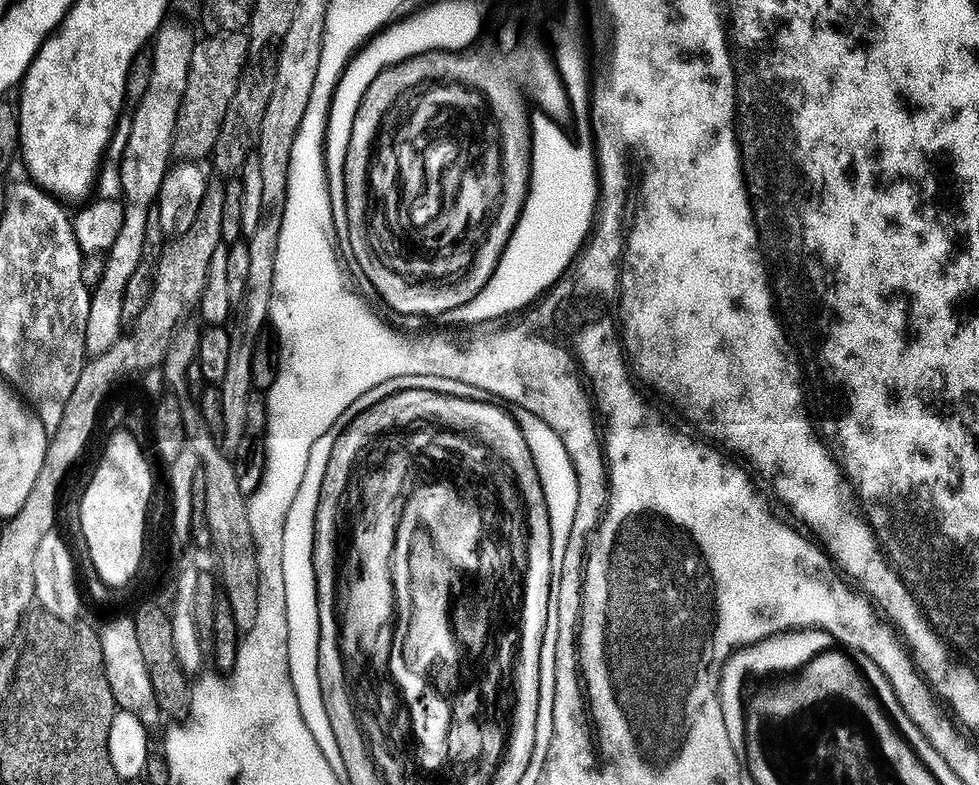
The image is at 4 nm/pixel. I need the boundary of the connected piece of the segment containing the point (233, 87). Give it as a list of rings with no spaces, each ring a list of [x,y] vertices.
[[[245,33],[220,36],[201,41],[192,58],[188,92],[174,141],[175,155],[186,162],[204,162],[213,157],[228,112],[249,67],[249,37]]]

